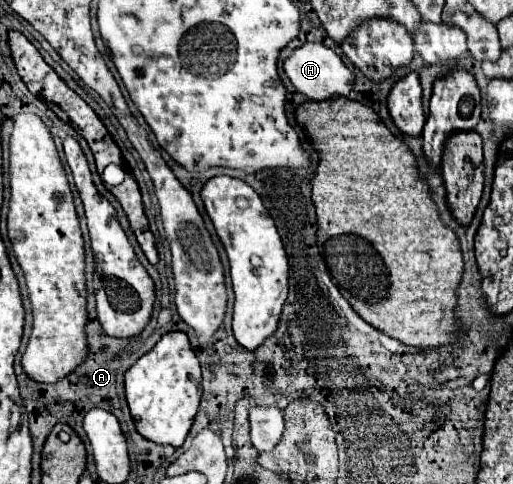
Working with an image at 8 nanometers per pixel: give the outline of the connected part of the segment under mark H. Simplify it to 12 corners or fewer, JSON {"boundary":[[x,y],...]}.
{"boundary":[[304,44],[284,72],[308,100],[348,96],[354,72],[324,44]]}

